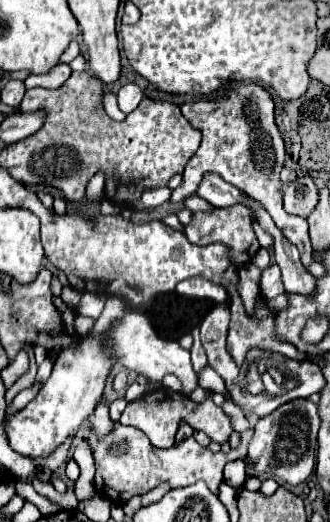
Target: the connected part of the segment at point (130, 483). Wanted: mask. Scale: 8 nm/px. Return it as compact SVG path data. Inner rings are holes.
M115 422L115 430L111 434L107 434L105 438L95 438L93 436L89 440L89 444L91 444L93 452L95 452L95 466L97 466L95 488L97 488L97 492L101 496L109 498L115 504L119 504L119 502L125 504L133 496L147 494L149 490L157 488L163 482L169 484L169 488L173 490L173 488L189 486L189 484L197 482L197 480L205 480L207 486L209 486L209 490L213 494L219 494L219 484L223 482L223 466L229 460L245 456L245 450L247 450L247 444L249 444L251 436L253 436L253 428L241 432L241 444L239 444L239 448L231 450L229 454L223 454L223 452L213 454L207 446L197 444L197 440L193 436L181 440L179 444L175 444L169 450L159 450L137 428L121 426L119 422ZM121 444L125 444L127 450L121 456L113 454L111 446L121 446Z

